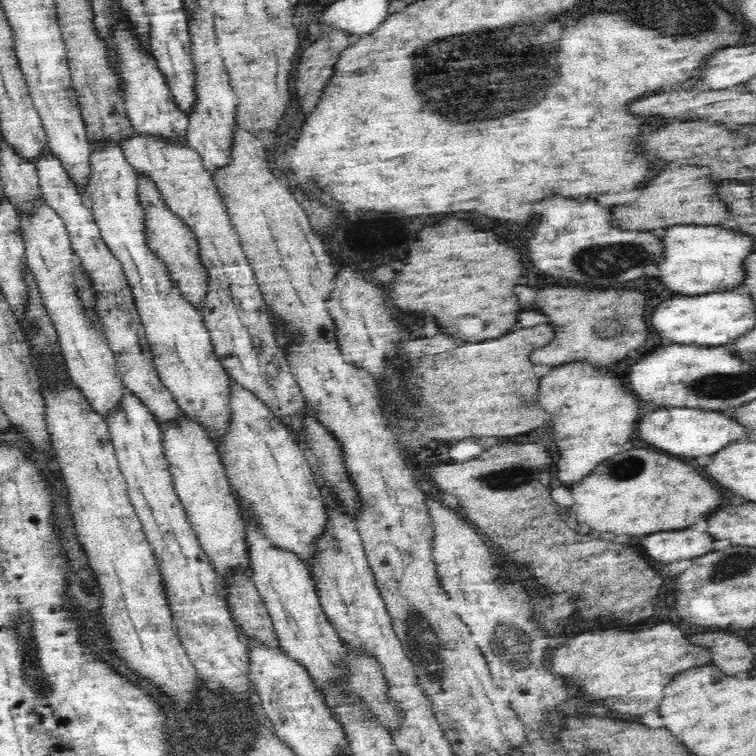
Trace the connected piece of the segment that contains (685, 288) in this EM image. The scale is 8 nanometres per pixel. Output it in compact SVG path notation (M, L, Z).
M671 226L666 228L666 232L660 232L659 238L660 244L662 244L662 256L660 256L660 262L656 264L658 274L656 273L654 277L664 286L664 290L678 292L684 296L708 294L712 290L737 290L738 284L742 280L742 260L752 252L750 240L744 238L744 235L726 232L716 226Z

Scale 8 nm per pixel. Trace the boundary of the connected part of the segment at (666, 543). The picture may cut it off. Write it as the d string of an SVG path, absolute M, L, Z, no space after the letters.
M678 530L678 532L662 532L662 534L652 534L646 538L640 538L638 546L640 546L640 554L646 556L646 561L652 560L654 564L672 564L672 562L680 562L680 560L690 560L712 551L712 539L706 532L698 532L698 530Z

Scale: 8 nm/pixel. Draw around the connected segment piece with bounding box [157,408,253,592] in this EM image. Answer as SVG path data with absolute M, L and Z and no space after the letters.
M180 408L174 418L158 417L157 420L160 424L160 449L164 461L168 463L172 489L186 513L190 531L208 559L208 565L216 573L216 580L226 592L229 592L232 583L239 583L238 578L246 577L253 583L252 545L248 542L247 522L240 514L240 507L232 494L216 443L207 426Z

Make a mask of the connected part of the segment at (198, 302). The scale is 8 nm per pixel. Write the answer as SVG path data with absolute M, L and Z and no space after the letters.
M134 168L134 173L136 173L136 201L140 203L142 217L144 217L144 224L142 224L144 245L148 248L148 252L164 266L177 294L186 301L188 307L194 309L194 313L198 313L203 318L208 292L210 292L210 273L208 268L204 267L196 233L180 216L170 210L159 186L151 176L139 168Z

